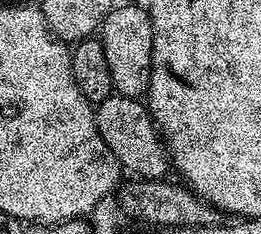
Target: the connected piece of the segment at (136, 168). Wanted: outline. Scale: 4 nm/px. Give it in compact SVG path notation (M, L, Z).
M112 93L105 100L98 102L95 122L106 146L113 151L114 157L126 172L133 172L131 174L144 180L160 180L170 172L167 148L162 144L162 137L158 133L150 110L140 98Z

